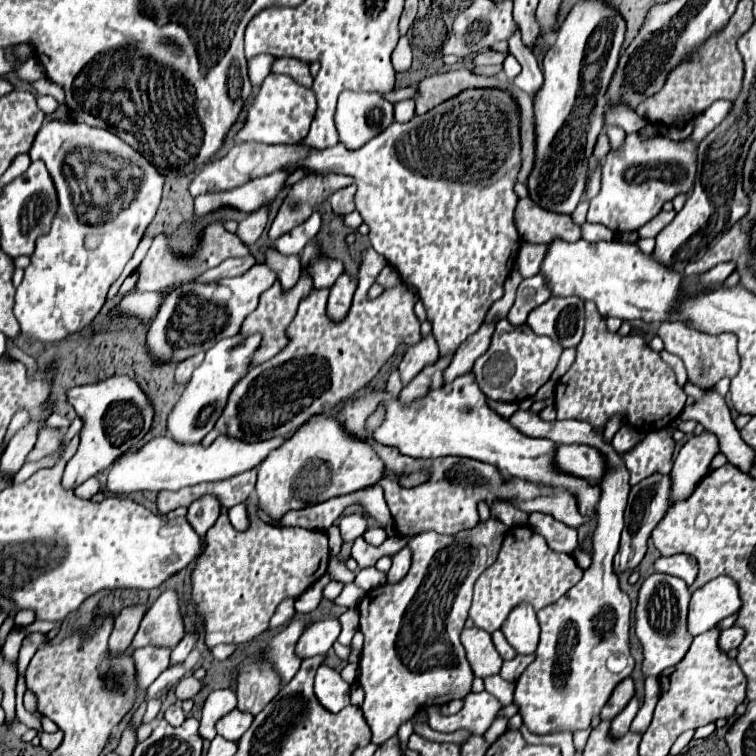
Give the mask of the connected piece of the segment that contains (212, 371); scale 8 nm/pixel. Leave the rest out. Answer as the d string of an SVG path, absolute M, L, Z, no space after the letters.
M255 333L249 335L247 339L243 335L229 337L225 341L219 341L213 349L209 349L203 363L193 371L193 377L187 389L183 391L179 403L175 405L173 413L169 415L167 435L171 435L175 441L185 445L201 443L201 439L213 429L215 421L221 417L233 385L241 377L245 377L245 373L251 369L253 353L259 349L259 345L261 345L261 335Z

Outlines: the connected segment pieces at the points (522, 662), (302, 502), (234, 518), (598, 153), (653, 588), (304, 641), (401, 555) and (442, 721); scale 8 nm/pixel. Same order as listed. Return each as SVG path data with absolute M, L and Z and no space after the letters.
M515 655L515 659L505 661L501 667L501 677L507 681L517 681L517 677L527 669L527 665L535 659L535 655Z
M315 415L259 465L255 495L259 509L269 519L279 521L291 509L305 509L339 495L373 487L381 477L393 479L369 443L349 437L333 417Z
M237 505L235 509L229 509L229 519L231 519L231 525L233 525L237 531L245 531L247 525L249 525L245 505Z
M601 133L597 139L597 143L594 147L593 155L599 161L604 160L607 153L610 151L610 143L606 134Z
M655 573L645 579L639 591L639 603L635 609L635 615L637 615L635 633L645 653L645 659L643 659L645 675L661 675L661 671L675 667L689 651L689 645L693 641L693 635L687 631L689 599L691 599L691 591L677 577Z
M337 619L313 623L301 635L301 641L297 643L297 655L301 655L301 659L313 657L313 655L325 655L335 643L335 639L339 637L339 633L341 633L341 623Z
M405 547L393 555L393 567L387 573L387 579L389 581L401 581L401 577L405 577L405 573L409 571L409 565L411 565L411 549Z
M487 691L469 693L465 697L465 705L455 715L441 715L439 706L425 709L428 714L428 725L435 731L453 733L457 729L467 729L473 735L483 735L491 723L495 721L501 703Z

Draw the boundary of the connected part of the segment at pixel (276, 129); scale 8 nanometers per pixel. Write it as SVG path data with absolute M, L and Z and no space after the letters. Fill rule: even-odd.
M271 73L259 87L259 93L249 103L243 129L235 135L237 141L257 141L267 145L291 145L307 137L315 117L317 100L312 88L306 88L289 77ZM315 101L315 105L309 105Z

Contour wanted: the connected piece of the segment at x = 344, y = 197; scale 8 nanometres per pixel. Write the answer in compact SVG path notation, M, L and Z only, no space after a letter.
M355 184L339 189L337 193L333 193L333 197L329 199L329 201L331 201L331 207L333 207L333 213L335 213L335 215L347 215L347 213L355 211L355 193Z

